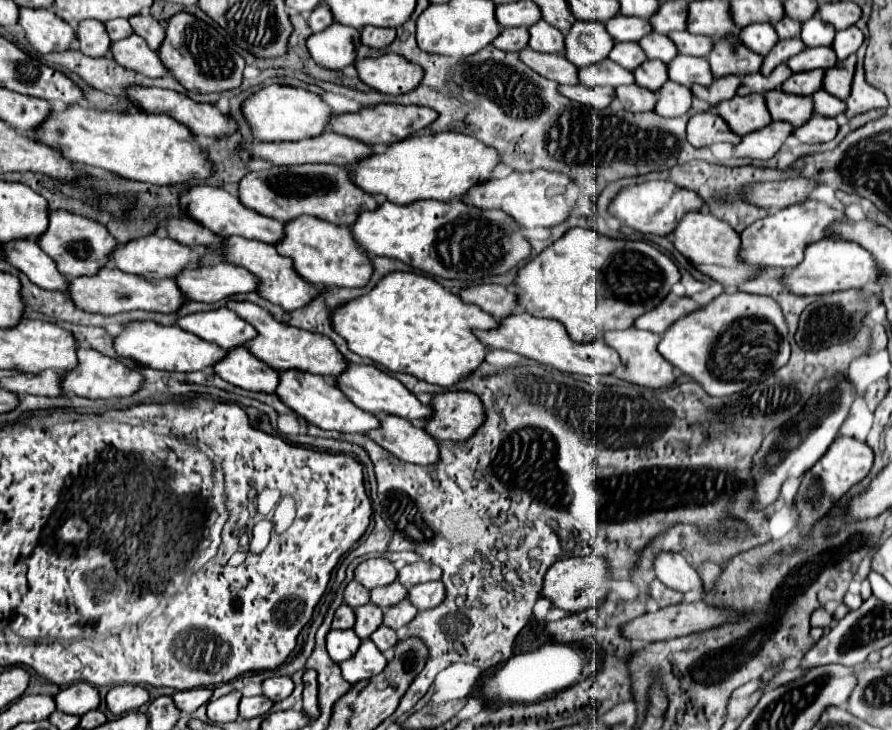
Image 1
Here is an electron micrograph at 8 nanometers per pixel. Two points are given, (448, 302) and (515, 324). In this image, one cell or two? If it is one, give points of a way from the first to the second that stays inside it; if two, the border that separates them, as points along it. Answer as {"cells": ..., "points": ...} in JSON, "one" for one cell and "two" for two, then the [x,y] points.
{"cells":"two","points":[[487,347],[485,343],[482,343],[481,340],[478,339],[476,332],[477,330],[491,331],[495,328],[498,328],[499,320]]}

